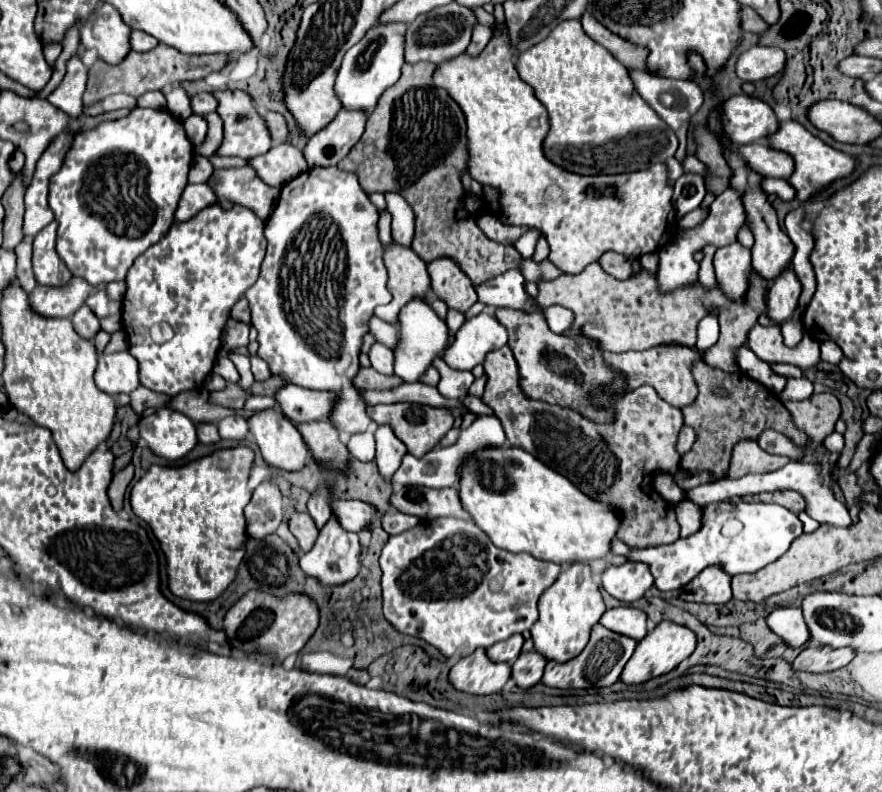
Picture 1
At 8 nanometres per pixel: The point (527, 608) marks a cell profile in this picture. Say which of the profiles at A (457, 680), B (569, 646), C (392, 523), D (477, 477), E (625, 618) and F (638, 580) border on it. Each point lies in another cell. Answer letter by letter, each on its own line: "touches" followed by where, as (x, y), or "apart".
A: touches (471, 652)
B: touches (539, 596)
C: touches (407, 529)
D: touches (512, 552)
E: apart
F: apart

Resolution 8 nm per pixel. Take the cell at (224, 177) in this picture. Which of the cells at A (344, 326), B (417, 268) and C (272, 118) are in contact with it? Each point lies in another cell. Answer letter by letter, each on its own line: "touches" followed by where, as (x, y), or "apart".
A: touches (275, 205)
B: apart
C: apart

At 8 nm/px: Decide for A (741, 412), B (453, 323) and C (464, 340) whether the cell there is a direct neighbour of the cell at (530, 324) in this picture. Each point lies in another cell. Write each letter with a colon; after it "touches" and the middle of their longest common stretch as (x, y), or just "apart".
A: touches (695, 383)
B: apart
C: touches (503, 325)

